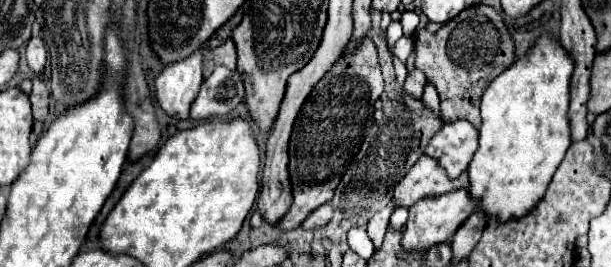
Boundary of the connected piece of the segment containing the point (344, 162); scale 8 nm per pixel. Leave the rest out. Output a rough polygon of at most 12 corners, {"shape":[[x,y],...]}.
{"shape":[[372,43],[312,89],[290,137],[296,229],[334,197],[384,89]]}

